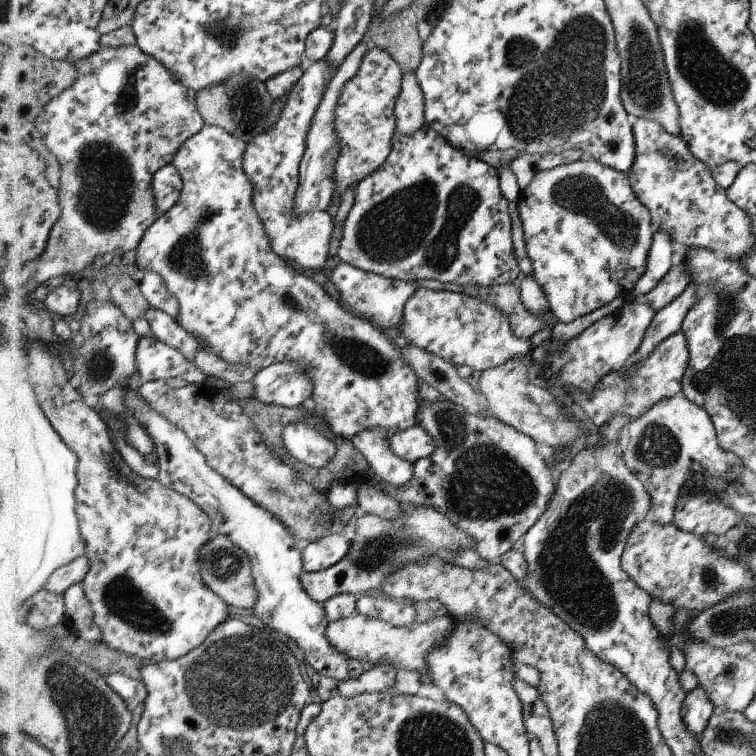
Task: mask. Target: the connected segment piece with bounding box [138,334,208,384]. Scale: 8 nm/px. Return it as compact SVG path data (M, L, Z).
M154 335L146 336L138 350L139 366L144 381L181 377L189 384L201 384L208 376L175 347Z

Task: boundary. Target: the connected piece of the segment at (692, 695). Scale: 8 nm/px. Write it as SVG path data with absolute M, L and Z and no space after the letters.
M695 687L687 695L685 703L681 707L681 714L686 728L700 739L700 735L704 733L714 714L713 704L704 688Z

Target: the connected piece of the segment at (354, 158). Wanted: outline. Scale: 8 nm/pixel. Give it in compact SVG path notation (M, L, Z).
M371 46L356 75L344 84L333 121L339 143L339 156L333 169L333 190L340 196L352 184L370 177L389 159L396 130L396 98L401 95L400 80L404 78L398 62L384 49Z

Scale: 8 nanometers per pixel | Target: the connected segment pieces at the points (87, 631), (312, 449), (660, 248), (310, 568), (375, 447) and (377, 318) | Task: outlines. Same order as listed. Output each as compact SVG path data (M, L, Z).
M83 583L75 585L65 595L68 617L75 624L80 636L88 641L101 641L104 632L97 626L96 614L87 598Z
M308 421L287 425L281 431L287 452L296 461L310 467L326 467L334 458L337 445L324 431L313 427Z
M655 229L653 246L649 251L646 270L642 277L636 283L634 288L634 296L639 299L644 299L646 294L649 294L661 282L661 279L672 268L672 249L673 240L665 231Z
M342 530L331 531L324 537L301 544L304 571L314 573L327 570L346 557L350 546L352 539Z
M375 427L348 438L364 456L371 475L392 487L404 487L414 477L415 464L399 458L390 445L390 431Z
M342 261L327 275L330 290L349 314L365 319L382 332L392 334L400 328L404 321L406 302L409 302L420 288L420 283L414 280L397 280L368 273Z

